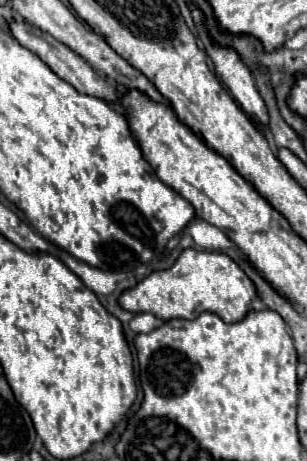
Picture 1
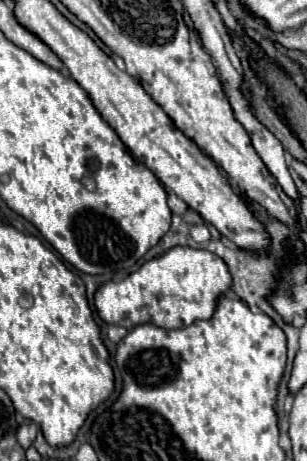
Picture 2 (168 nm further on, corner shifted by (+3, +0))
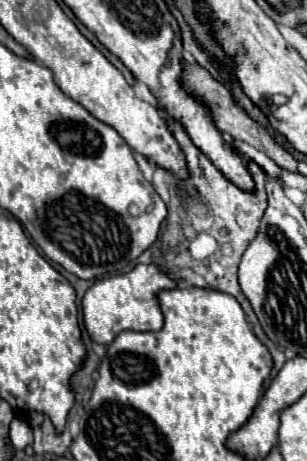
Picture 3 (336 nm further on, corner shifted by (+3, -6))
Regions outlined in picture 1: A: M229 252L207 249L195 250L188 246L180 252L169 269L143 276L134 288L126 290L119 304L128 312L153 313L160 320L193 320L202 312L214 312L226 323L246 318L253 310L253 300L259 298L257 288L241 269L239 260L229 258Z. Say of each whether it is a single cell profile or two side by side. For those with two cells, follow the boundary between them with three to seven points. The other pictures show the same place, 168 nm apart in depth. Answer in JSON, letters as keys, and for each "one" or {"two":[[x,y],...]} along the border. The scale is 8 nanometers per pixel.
{"A":"one"}

